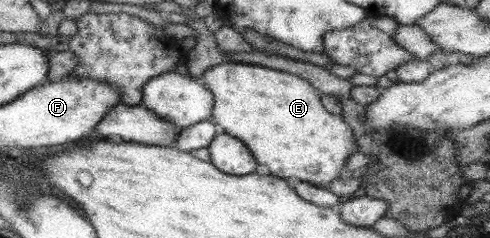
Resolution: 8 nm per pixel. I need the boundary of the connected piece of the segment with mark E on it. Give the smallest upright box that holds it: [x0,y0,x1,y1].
[201,61,357,187]

